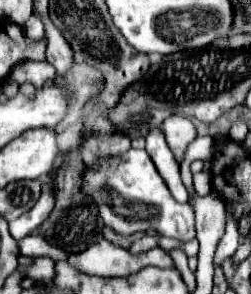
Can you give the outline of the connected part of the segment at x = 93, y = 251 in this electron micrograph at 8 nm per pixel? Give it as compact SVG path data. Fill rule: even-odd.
M102 239L88 247L82 253L70 255L66 259L76 271L86 273L86 275L96 275L96 277L126 277L132 275L148 265L156 267L170 267L172 257L162 251L160 247L150 249L148 253L130 253L128 249Z

